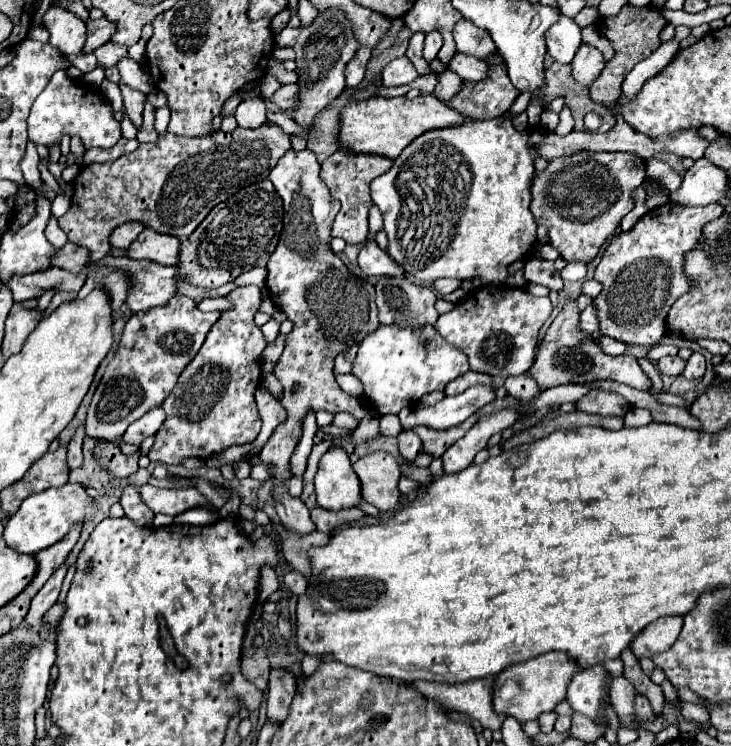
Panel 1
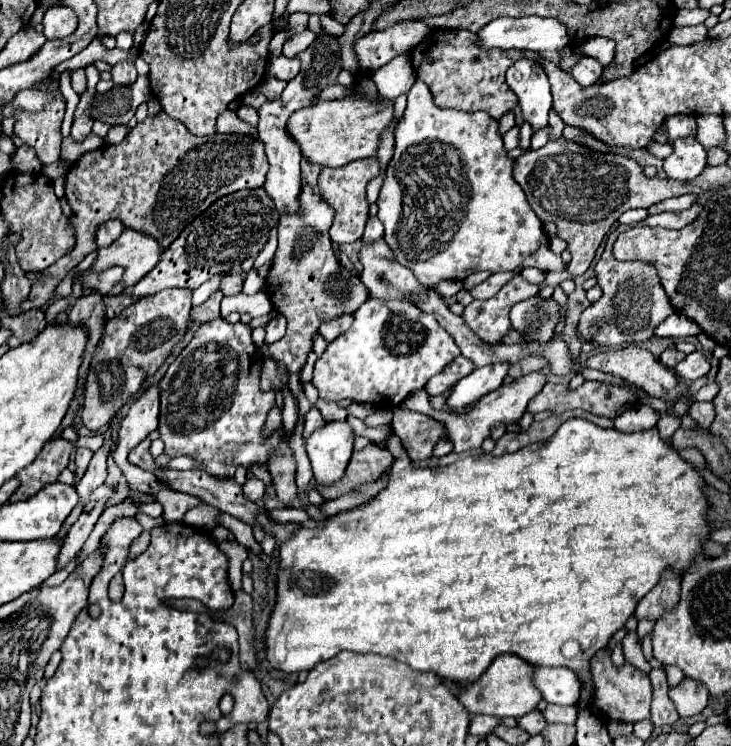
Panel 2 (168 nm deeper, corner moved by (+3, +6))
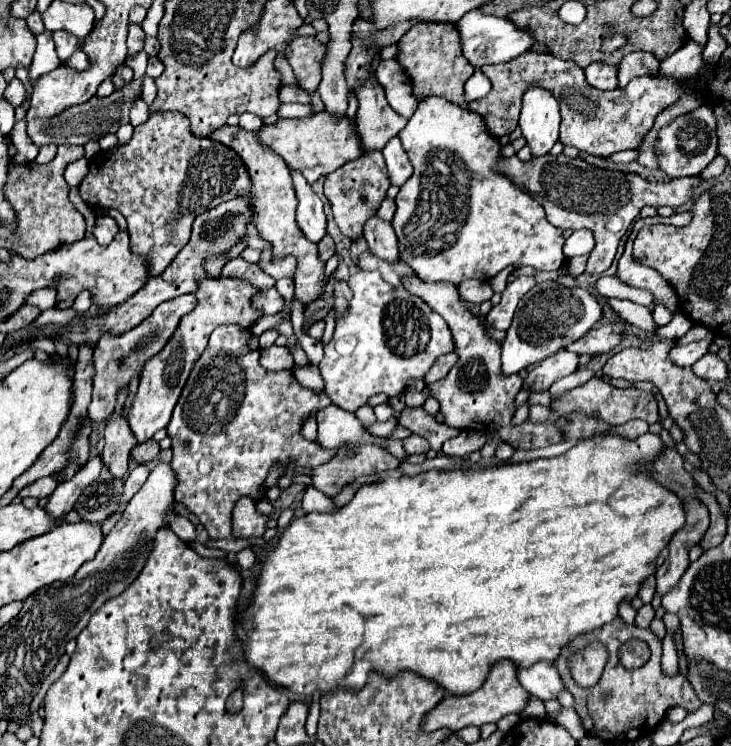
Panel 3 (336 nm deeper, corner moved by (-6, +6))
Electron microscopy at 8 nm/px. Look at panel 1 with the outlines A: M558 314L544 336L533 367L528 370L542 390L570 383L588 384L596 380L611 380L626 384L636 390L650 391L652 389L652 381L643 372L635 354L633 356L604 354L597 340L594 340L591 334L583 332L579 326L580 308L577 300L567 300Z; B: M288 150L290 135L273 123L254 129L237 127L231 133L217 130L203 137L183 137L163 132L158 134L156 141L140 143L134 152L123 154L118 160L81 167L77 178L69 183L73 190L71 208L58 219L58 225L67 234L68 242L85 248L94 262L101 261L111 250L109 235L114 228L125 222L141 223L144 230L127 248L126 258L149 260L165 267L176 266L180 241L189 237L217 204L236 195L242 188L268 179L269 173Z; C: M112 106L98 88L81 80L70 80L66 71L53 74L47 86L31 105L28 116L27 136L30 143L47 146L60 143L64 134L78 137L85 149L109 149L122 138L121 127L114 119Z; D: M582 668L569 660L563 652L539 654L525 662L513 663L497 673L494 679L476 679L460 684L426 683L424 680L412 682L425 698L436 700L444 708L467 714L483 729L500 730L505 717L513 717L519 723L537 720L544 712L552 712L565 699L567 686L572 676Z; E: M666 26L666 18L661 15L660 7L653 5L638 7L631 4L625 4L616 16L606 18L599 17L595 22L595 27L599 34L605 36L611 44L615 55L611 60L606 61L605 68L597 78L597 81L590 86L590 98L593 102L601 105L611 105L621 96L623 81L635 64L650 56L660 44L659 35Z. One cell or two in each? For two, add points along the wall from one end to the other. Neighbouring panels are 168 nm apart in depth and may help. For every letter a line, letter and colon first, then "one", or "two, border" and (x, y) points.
A: one
B: two, border (144, 227), (150, 227), (161, 234), (172, 235), (179, 241)
C: one
D: two, border (494, 679), (491, 687), (492, 708), (497, 713), (505, 716)
E: one

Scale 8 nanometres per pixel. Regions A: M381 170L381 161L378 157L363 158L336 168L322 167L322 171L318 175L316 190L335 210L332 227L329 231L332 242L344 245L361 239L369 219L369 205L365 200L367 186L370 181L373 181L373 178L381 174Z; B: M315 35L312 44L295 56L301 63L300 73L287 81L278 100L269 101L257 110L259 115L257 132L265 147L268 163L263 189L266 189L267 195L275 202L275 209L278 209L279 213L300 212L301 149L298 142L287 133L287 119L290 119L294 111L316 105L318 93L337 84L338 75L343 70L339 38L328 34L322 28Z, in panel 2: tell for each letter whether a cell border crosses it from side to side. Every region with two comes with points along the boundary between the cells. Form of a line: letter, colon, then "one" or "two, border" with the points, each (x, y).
A: one
B: one

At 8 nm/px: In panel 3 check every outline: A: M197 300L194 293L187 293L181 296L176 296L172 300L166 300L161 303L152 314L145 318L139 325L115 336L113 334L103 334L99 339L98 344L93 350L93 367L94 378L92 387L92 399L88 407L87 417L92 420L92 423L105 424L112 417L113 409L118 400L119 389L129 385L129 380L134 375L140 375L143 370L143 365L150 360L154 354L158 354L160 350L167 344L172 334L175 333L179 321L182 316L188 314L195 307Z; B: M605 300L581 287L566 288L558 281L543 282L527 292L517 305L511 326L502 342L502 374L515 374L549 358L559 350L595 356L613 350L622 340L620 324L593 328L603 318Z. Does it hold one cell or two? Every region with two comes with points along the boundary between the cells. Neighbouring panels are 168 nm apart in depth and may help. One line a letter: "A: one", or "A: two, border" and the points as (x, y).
A: one
B: two, border (592, 328), (572, 341), (566, 348)

